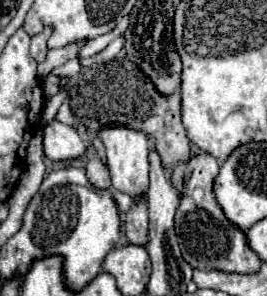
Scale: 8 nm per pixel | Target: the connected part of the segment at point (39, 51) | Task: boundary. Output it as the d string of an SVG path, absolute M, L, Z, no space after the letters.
M43 31L39 35L35 35L31 39L31 55L37 63L45 61L45 55L47 55L47 37L49 37L49 31Z

